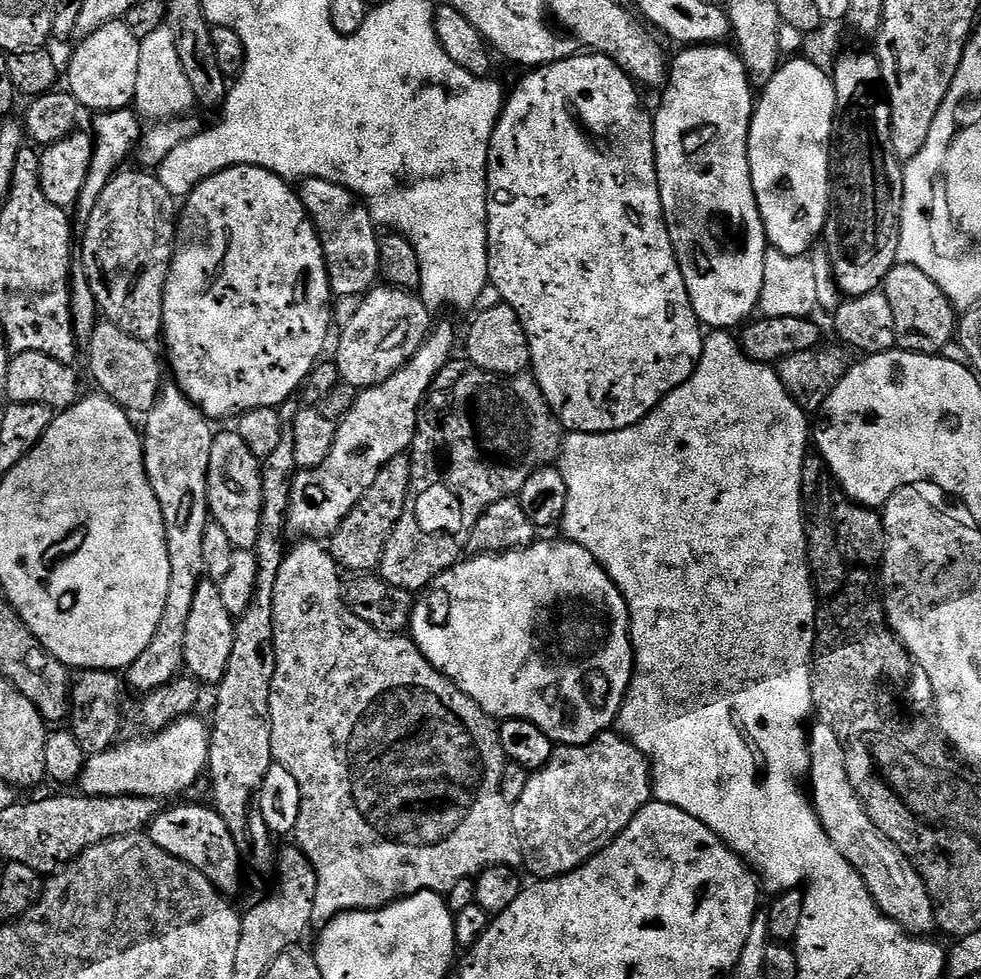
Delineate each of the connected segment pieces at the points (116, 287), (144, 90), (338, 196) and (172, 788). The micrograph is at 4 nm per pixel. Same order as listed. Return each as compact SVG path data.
M148 170L124 171L117 171L86 218L84 241L78 244L78 263L84 268L103 319L134 338L152 342L155 336L157 339L161 335L164 327L164 287L176 243L178 204L166 186L162 186L159 175Z
M168 27L154 30L140 42L138 58L138 86L134 108L145 121L159 122L175 120L193 111L196 99L190 81L186 78L186 70L182 70L182 58L178 58L178 46L174 46L174 34Z
M317 176L303 181L299 185L298 195L308 211L308 217L312 219L312 225L316 227L333 297L363 297L377 283L380 274L380 236L377 225L372 223L371 214L352 192Z
M199 715L183 716L154 736L132 738L123 744L117 743L105 752L94 752L87 757L83 771L78 779L78 788L86 796L151 796L165 798L184 791L205 773L208 767L208 738L210 728L199 720Z

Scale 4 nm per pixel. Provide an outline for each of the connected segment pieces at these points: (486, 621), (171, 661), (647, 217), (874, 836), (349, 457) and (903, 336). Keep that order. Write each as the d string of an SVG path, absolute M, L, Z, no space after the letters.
M559 538L560 540L544 540L533 542L527 548L513 548L511 552L497 552L495 554L476 554L467 560L461 559L459 562L446 569L442 574L438 574L433 578L431 584L428 585L426 591L413 603L412 618L410 621L410 639L420 647L420 653L428 659L434 667L446 678L453 680L456 685L461 688L464 693L470 698L474 698L474 702L478 702L478 706L482 706L482 710L486 710L486 714L493 718L503 718L504 720L529 720L534 722L534 726L541 728L549 738L551 738L557 745L571 746L574 744L588 744L595 740L601 732L607 732L617 723L620 715L620 707L624 701L624 695L628 689L628 684L632 680L632 630L628 627L628 607L622 598L622 594L618 590L618 586L614 586L612 579L606 574L603 566L596 561L594 554L590 554L590 550L586 550L582 546L572 543L567 538Z
M174 382L165 383L157 391L143 420L144 469L158 498L158 506L162 506L170 554L170 590L166 594L162 622L158 622L158 630L154 630L150 646L146 646L146 650L142 650L142 654L138 654L135 662L126 669L127 687L129 684L139 694L166 686L181 675L184 668L186 618L190 616L190 606L194 604L194 590L202 579L204 535L208 532L208 524L210 528L208 470L214 435L213 421L199 412Z
M577 54L525 71L506 98L516 100L520 92L528 92L528 80L532 80L532 73L535 76L608 76L608 208L604 208L604 192L600 192L600 188L604 188L604 176L600 176L600 172L604 172L604 140L592 140L592 136L588 136L588 124L584 124L580 116L572 116L572 124L576 124L576 132L580 132L580 136L576 136L576 132L572 132L572 136L552 132L552 128L564 128L564 124L548 124L548 136L544 136L544 140L536 140L536 136L532 136L532 140L524 140L524 136L492 136L488 147L488 279L498 290L501 301L509 304L514 314L518 314L532 355L531 375L561 425L568 432L617 432L646 418L664 397L672 395L675 388L687 385L702 358L705 333L700 319L694 314L694 306L664 221L656 173L656 143L652 133L654 120L650 112L640 105L640 96L636 93L638 88L632 77L608 56Z
M819 722L813 723L808 736L808 755L810 757L810 781L812 780L812 792L810 788L810 803L816 810L816 817L820 820L820 828L830 838L830 842L840 851L851 864L856 867L856 873L864 879L864 885L879 906L885 916L895 920L905 932L916 938L924 938L928 931L936 928L936 915L930 894L926 890L926 882L920 876L920 871L912 865L911 860L902 854L902 850L890 838L886 838L874 826L874 822L868 817L864 804L858 798L858 794L850 786L846 774L846 762L844 761L844 748L838 742L834 730L830 726Z
M437 323L427 341L386 382L356 393L356 401L336 424L336 437L326 462L317 468L297 471L292 481L287 527L304 538L328 538L350 514L350 510L370 490L374 478L396 456L411 449L416 436L416 416L420 403L434 378L441 375L452 356L456 336L448 324Z
M896 263L886 274L882 290L890 302L894 314L896 348L905 352L927 352L940 354L947 343L954 340L958 332L958 312L942 294L934 278L926 278L918 266Z

